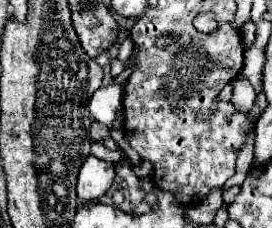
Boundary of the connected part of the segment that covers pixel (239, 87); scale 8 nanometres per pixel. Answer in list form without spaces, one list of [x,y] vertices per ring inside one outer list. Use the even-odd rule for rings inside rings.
[[[241,74],[230,82],[233,88],[232,103],[240,112],[249,112],[255,101],[256,93],[248,79]]]

